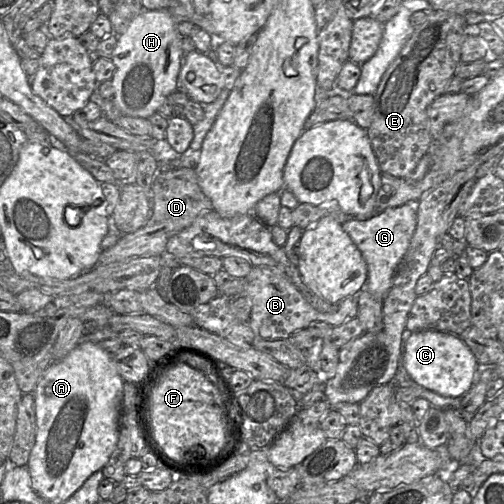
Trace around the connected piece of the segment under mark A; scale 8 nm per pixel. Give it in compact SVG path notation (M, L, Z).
M81 341L67 356L61 360L52 362L45 370L33 393L35 398L37 433L35 444L26 465L31 477L32 488L43 499L53 503L66 501L93 473L102 470L107 464L119 439L120 411L124 383L125 381L118 372L113 355L90 341Z

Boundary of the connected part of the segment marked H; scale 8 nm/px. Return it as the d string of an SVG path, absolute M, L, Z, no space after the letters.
M142 9L132 19L127 30L118 36L111 58L115 66L111 80L114 88L114 103L124 115L148 119L173 92L185 55L181 47L182 38L177 30L177 19L168 11L146 9Z

